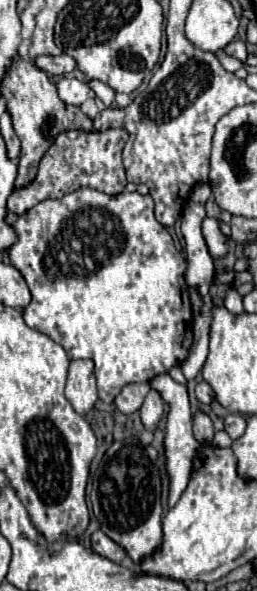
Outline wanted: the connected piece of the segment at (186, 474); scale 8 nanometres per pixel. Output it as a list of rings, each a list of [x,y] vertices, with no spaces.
[[[160,374],[150,380],[150,386],[160,392],[162,400],[170,406],[170,412],[166,416],[166,428],[164,428],[164,452],[166,452],[166,470],[168,470],[168,480],[170,480],[170,492],[168,492],[168,506],[176,506],[178,498],[186,490],[186,484],[190,480],[192,472],[192,460],[198,450],[198,440],[194,438],[192,432],[192,410],[190,410],[190,400],[188,400],[188,386],[174,382],[168,374]]]

